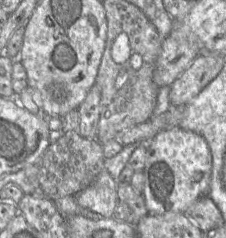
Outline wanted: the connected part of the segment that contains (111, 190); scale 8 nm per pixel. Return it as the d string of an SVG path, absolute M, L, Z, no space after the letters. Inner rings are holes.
M103 169L87 188L75 195L75 199L81 207L94 211L103 218L112 218L119 202L117 188L116 179Z

